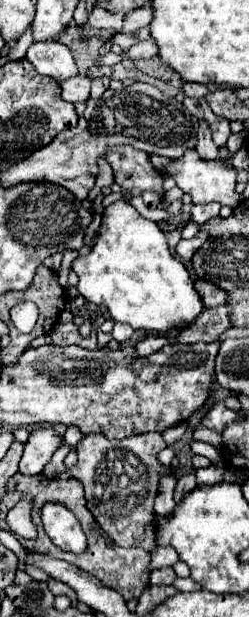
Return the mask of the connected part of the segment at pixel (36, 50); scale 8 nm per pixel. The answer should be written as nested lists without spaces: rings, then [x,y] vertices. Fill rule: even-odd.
[[[55,41],[31,43],[31,47],[27,49],[27,61],[35,65],[37,73],[53,77],[57,83],[77,75],[77,65],[69,47]]]

